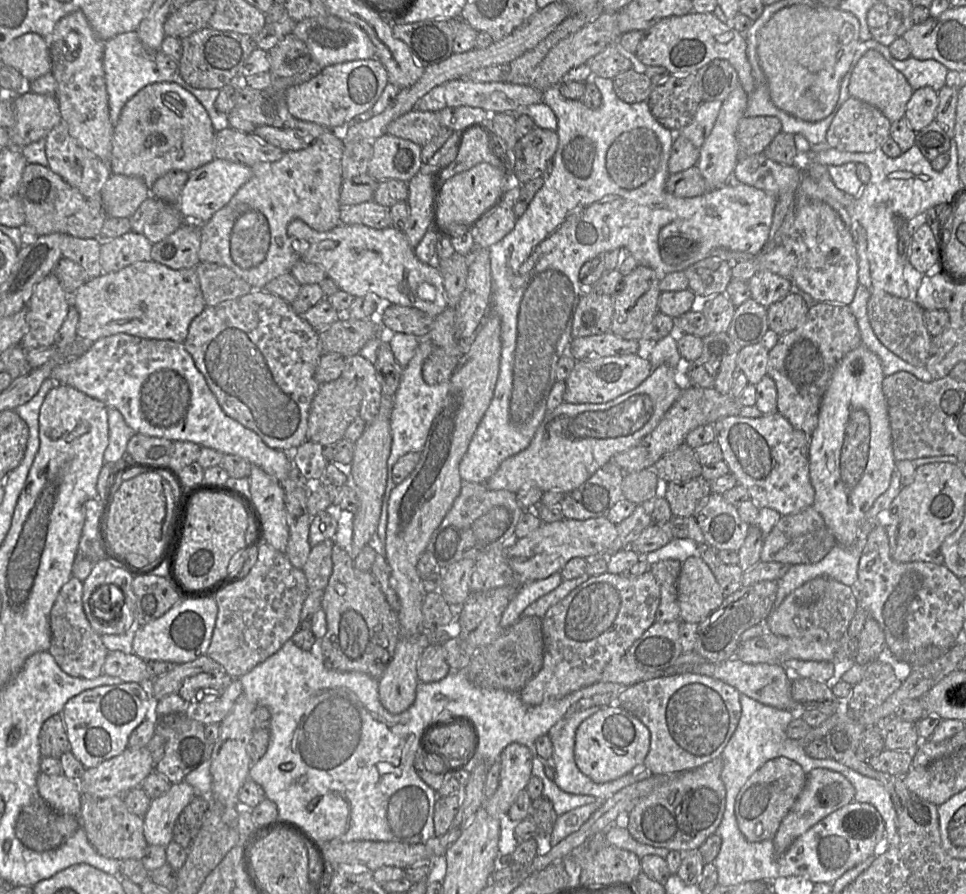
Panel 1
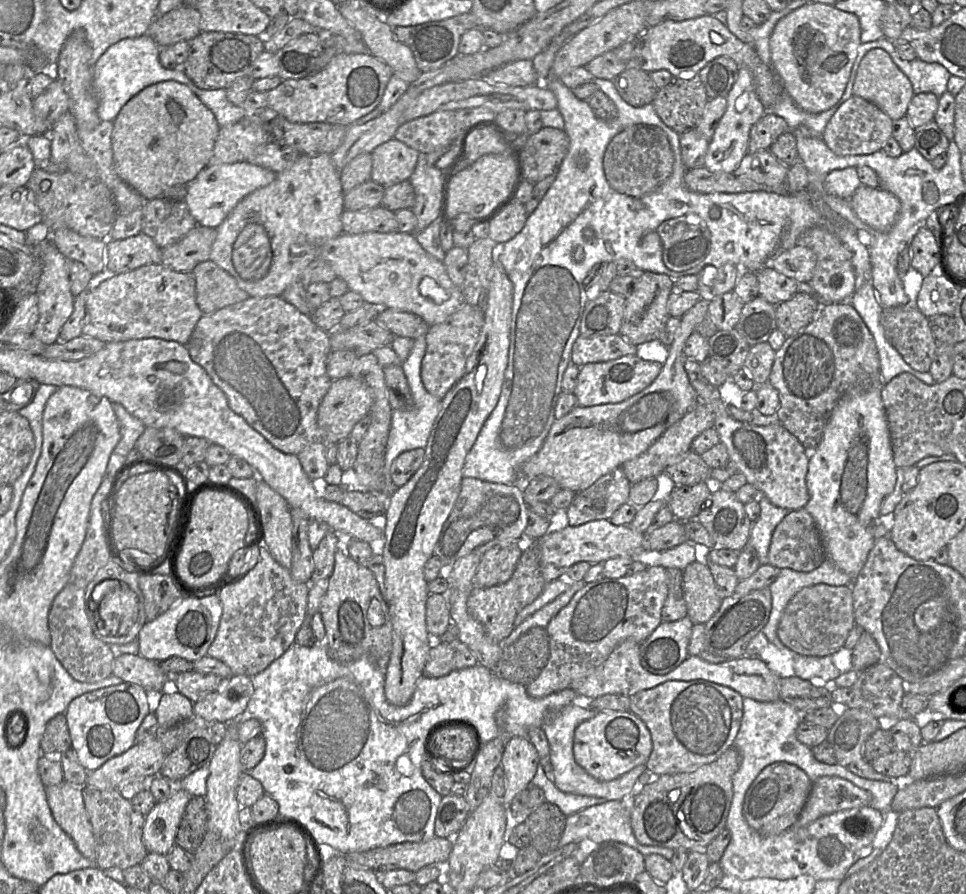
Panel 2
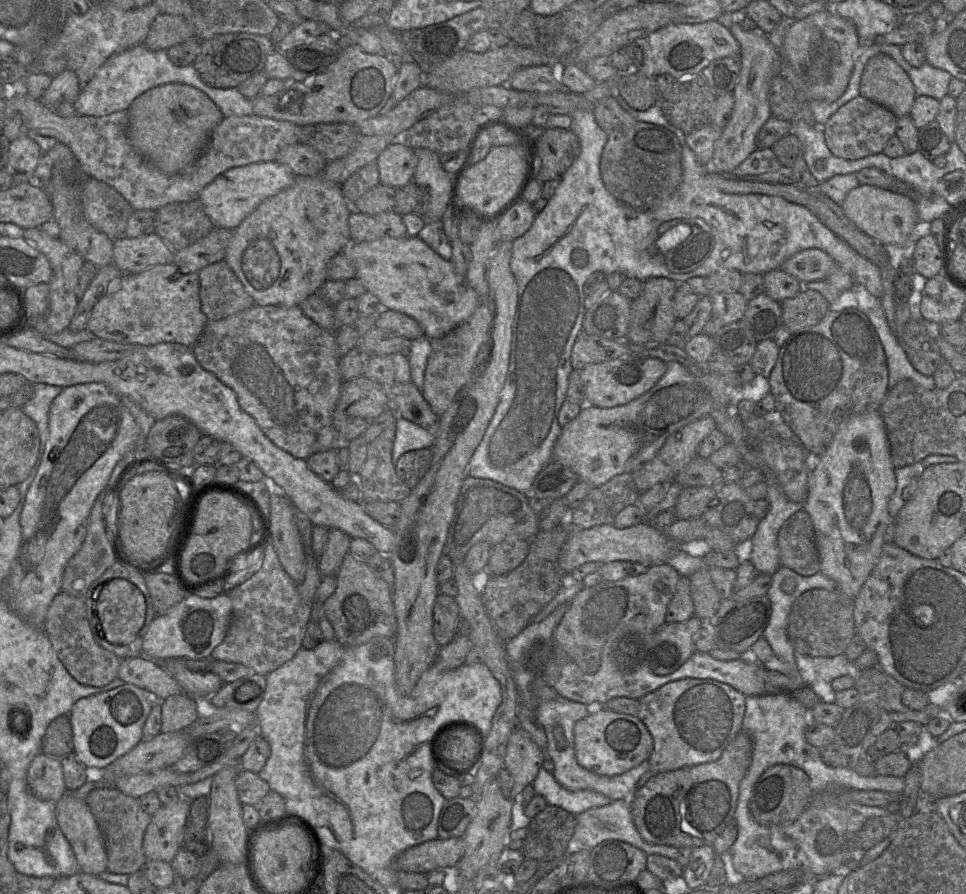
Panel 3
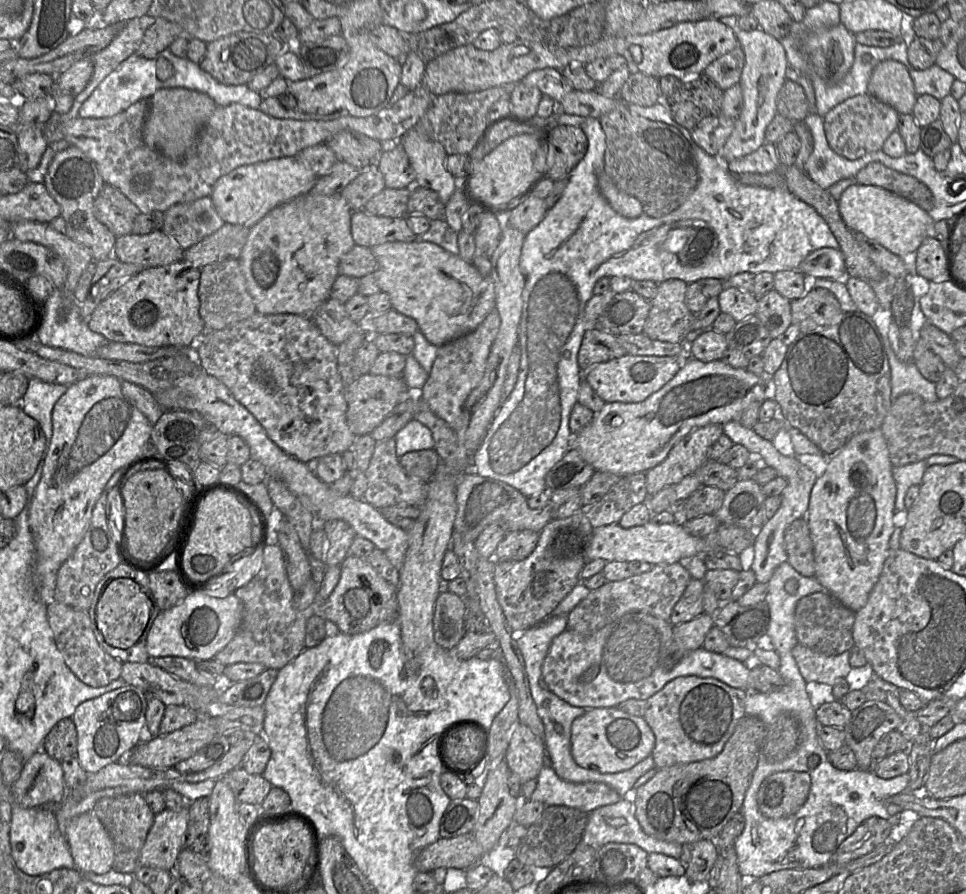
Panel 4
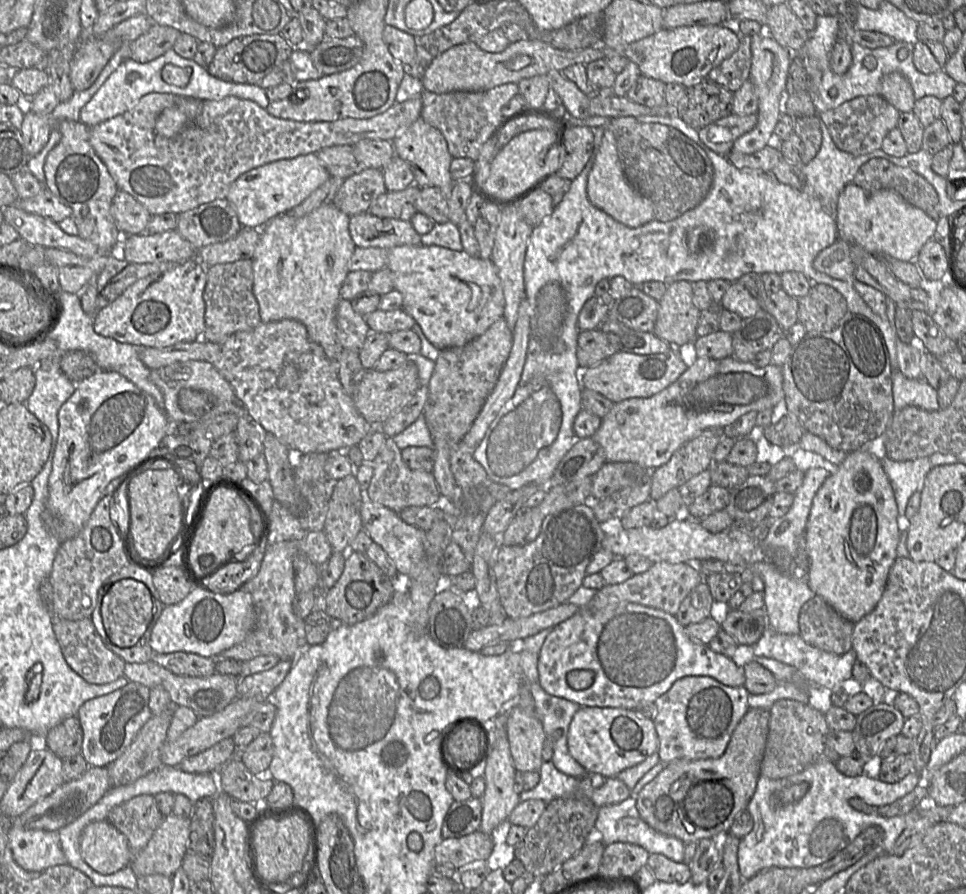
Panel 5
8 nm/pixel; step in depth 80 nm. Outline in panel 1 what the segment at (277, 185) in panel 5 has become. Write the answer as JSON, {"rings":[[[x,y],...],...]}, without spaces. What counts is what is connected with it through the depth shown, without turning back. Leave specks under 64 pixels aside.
{"rings":[[[215,158],[189,172],[177,207],[186,221],[205,223],[231,200],[238,189],[250,179],[251,175],[252,170],[248,165]]]}

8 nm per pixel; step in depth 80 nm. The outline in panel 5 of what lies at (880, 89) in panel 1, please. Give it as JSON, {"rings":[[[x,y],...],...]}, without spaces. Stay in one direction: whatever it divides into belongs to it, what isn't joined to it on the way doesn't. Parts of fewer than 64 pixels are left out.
{"rings":[[[891,72],[882,78],[880,95],[900,113],[913,111],[915,96],[908,79],[900,72]]]}

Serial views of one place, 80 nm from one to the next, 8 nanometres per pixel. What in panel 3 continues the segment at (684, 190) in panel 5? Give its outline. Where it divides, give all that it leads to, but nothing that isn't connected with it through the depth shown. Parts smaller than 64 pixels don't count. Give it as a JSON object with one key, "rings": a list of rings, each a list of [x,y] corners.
{"rings":[[[613,96],[597,100],[593,113],[607,134],[600,170],[609,192],[639,212],[659,208],[676,192],[683,180],[683,148],[677,136],[663,126],[636,120]]]}

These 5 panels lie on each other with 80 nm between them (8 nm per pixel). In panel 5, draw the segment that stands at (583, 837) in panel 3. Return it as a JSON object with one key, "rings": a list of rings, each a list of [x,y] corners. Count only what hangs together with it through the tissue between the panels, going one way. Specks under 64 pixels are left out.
{"rings":[[[632,797],[619,804],[599,807],[594,838],[598,838],[605,845],[615,842],[635,844],[644,848],[649,854],[662,854],[674,862],[684,862],[685,843],[654,830],[644,822],[636,809],[636,800]]]}

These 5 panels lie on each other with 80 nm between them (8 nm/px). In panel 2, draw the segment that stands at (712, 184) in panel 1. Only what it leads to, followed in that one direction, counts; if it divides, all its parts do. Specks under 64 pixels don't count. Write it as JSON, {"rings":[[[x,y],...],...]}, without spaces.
{"rings":[[[740,67],[737,78],[726,96],[727,107],[711,137],[705,155],[704,167],[712,172],[733,173],[742,158],[748,153],[750,129],[765,113],[759,100],[751,71]]]}

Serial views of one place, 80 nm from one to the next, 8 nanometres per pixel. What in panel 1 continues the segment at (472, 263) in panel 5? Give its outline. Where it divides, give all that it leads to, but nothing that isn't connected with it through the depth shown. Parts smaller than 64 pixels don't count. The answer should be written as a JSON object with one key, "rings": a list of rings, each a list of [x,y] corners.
{"rings":[[[294,219],[287,226],[287,234],[294,244],[296,240],[299,240],[298,254],[301,260],[322,266],[327,278],[332,279],[338,285],[339,290],[354,297],[374,293],[387,304],[417,308],[433,318],[436,318],[448,308],[440,270],[421,262],[416,257],[406,235],[393,227],[373,229],[361,224],[339,224],[329,231],[319,232],[312,229],[301,219]]]}

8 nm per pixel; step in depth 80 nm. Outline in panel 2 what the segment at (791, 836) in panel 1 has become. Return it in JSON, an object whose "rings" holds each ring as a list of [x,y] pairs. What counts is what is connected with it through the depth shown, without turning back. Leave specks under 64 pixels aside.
{"rings":[[[823,776],[812,783],[808,799],[792,827],[806,826],[835,811],[870,805],[871,794],[848,780]]]}

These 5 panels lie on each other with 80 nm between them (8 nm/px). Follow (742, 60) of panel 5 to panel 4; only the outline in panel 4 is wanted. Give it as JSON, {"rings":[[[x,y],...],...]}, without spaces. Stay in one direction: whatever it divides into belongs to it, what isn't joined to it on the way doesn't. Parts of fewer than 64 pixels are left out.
{"rings":[[[740,45],[709,64],[703,74],[712,79],[722,90],[738,84],[745,64],[745,54]]]}

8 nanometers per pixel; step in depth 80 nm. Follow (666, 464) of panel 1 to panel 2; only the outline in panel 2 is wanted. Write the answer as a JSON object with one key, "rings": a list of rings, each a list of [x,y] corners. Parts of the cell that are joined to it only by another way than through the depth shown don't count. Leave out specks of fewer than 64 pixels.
{"rings":[[[692,450],[668,465],[664,471],[677,486],[688,486],[710,481],[710,472],[711,468],[702,460],[700,455]]]}

